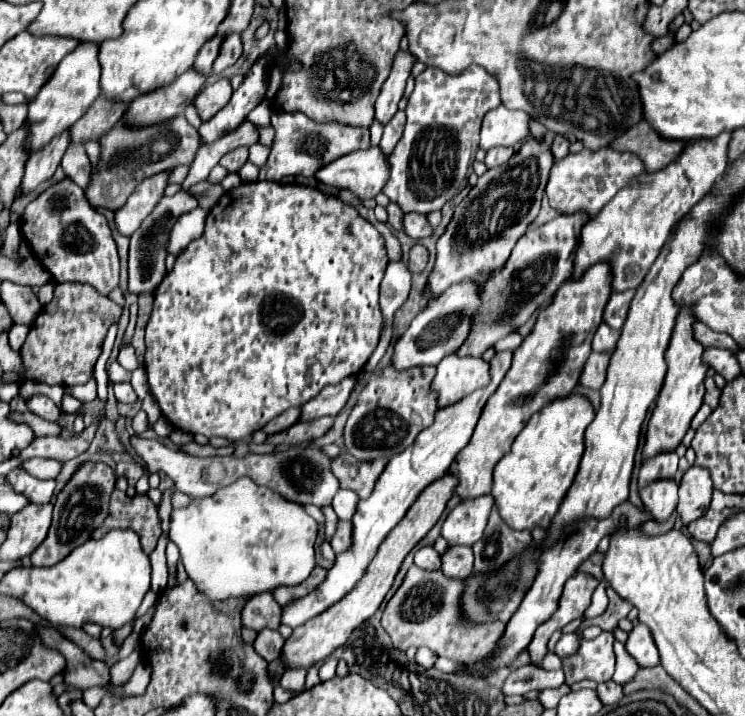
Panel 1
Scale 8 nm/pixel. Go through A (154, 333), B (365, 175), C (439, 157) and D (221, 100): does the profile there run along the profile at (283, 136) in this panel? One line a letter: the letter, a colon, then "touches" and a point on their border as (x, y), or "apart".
A: touches (269, 180)
B: touches (338, 157)
C: apart
D: apart

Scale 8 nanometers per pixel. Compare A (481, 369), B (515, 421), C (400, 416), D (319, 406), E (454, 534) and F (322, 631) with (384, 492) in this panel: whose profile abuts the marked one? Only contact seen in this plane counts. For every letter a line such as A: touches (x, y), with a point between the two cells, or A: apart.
A: touches (461, 398)
B: touches (472, 433)
C: touches (417, 435)
D: apart
E: apart
F: touches (374, 555)

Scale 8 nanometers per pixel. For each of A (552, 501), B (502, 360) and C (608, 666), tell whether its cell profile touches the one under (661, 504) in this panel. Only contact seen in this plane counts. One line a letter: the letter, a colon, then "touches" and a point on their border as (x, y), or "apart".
A: apart
B: apart
C: apart

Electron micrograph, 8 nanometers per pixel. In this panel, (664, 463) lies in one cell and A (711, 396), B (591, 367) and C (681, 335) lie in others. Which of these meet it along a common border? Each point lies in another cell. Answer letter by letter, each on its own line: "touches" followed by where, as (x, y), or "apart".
A: apart
B: apart
C: touches (658, 454)

